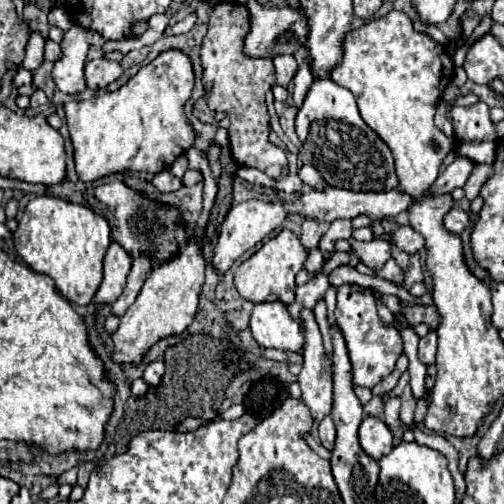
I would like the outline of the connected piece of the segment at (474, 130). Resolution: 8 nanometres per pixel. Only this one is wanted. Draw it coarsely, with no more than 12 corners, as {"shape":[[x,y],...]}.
{"shape":[[451,106],[449,120],[459,142],[497,138],[489,106]]}

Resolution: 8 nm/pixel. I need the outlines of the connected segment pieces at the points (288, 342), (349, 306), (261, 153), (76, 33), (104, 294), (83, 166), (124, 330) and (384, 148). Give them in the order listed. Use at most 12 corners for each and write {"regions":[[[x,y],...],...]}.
{"regions":[[[263,302],[251,314],[263,348],[301,352],[303,330],[283,302]],[[339,286],[335,320],[353,382],[373,388],[393,372],[401,334],[381,324],[375,298]],[[213,6],[201,46],[207,106],[231,120],[239,166],[279,178],[265,92],[273,62],[251,62],[249,10]],[[87,30],[65,32],[51,78],[65,94],[85,86]],[[111,242],[93,304],[113,304],[131,272],[131,256]],[[191,58],[67,102],[79,178],[169,168],[195,140]],[[195,240],[155,264],[111,354],[137,366],[193,322],[205,280]],[[315,80],[295,120],[327,186],[397,188],[355,96]]]}

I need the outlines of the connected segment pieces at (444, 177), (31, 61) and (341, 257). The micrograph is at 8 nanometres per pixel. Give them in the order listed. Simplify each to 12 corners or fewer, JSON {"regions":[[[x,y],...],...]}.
{"regions":[[[457,156],[431,186],[433,194],[463,186],[475,162]],[[33,32],[27,42],[23,68],[43,64],[45,38]],[[334,252],[325,263],[324,271],[330,274],[338,266],[350,263],[350,254]]]}

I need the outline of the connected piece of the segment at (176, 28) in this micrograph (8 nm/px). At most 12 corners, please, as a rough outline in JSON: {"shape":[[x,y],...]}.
{"shape":[[196,13],[169,26],[164,36],[189,32],[197,21]]}

